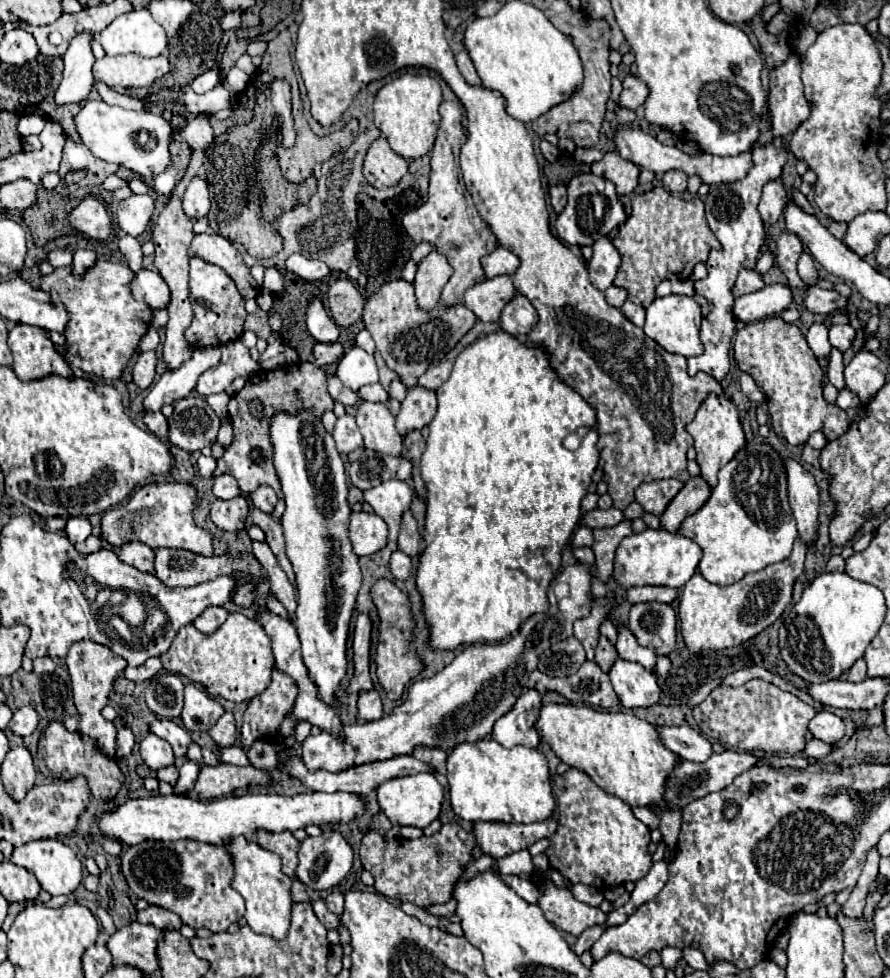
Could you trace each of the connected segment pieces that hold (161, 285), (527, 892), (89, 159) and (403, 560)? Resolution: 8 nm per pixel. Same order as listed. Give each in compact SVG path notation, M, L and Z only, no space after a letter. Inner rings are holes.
M139 270L133 280L133 296L139 300L139 296L153 308L153 310L165 310L167 300L171 300L171 290L167 288L167 282L151 270Z
M501 876L505 880L505 884L509 884L523 900L527 902L533 902L537 904L539 902L539 896L541 896L541 890L537 888L537 884L533 884L531 880L521 880L517 876Z
M73 140L65 142L63 158L61 158L61 166L59 166L61 178L71 170L87 170L89 174L97 174L97 184L99 184L105 176L115 172L113 168L117 170L119 166L117 164L105 164L99 158L91 156L91 152L87 152L87 148L83 148L83 144L77 144Z
M393 552L393 556L391 556L391 574L397 578L397 580L401 580L401 582L405 582L407 578L409 578L409 574L411 574L411 558L407 556L407 554L403 554L403 552Z

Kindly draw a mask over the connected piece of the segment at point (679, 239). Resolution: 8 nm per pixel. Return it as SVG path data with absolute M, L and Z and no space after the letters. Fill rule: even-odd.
M663 186L633 198L633 212L625 224L619 226L613 238L623 262L615 278L615 286L629 292L629 300L649 306L655 300L655 286L663 280L687 280L697 262L707 262L709 250L719 248L719 240L705 220L701 198L685 200L673 196Z

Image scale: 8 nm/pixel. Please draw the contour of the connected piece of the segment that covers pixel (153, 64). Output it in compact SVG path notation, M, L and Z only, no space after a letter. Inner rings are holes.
M121 54L105 56L95 62L93 74L95 80L103 80L111 88L133 88L133 86L151 86L157 78L163 78L171 72L167 56L145 58L139 54Z

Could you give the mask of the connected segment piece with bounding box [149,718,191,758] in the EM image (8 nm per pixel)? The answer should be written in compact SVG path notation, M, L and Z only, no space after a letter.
M159 718L159 720L155 720L155 722L149 724L149 730L151 730L153 734L157 734L159 738L167 740L167 742L171 744L171 748L173 748L173 752L175 752L177 758L179 758L179 756L185 756L187 746L189 746L189 742L191 742L191 738L189 738L189 734L187 734L185 728L177 726L175 722L171 722L171 720L167 720L167 718Z

